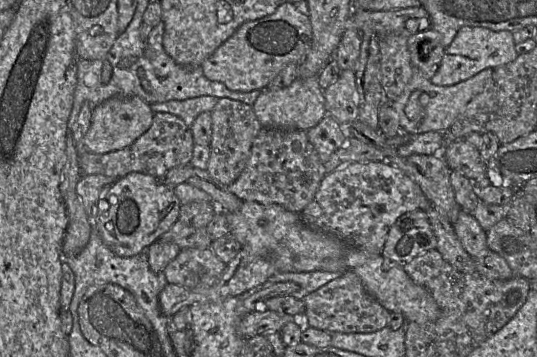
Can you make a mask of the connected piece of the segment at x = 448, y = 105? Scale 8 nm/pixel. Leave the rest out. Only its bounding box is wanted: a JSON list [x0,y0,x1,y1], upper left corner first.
[392,68,494,135]

